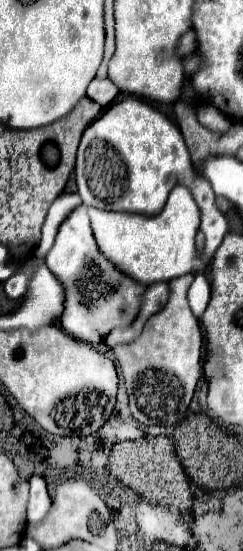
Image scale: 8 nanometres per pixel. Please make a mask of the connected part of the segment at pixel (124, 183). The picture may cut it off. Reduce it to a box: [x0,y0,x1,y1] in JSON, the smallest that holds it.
[75,100,227,264]

